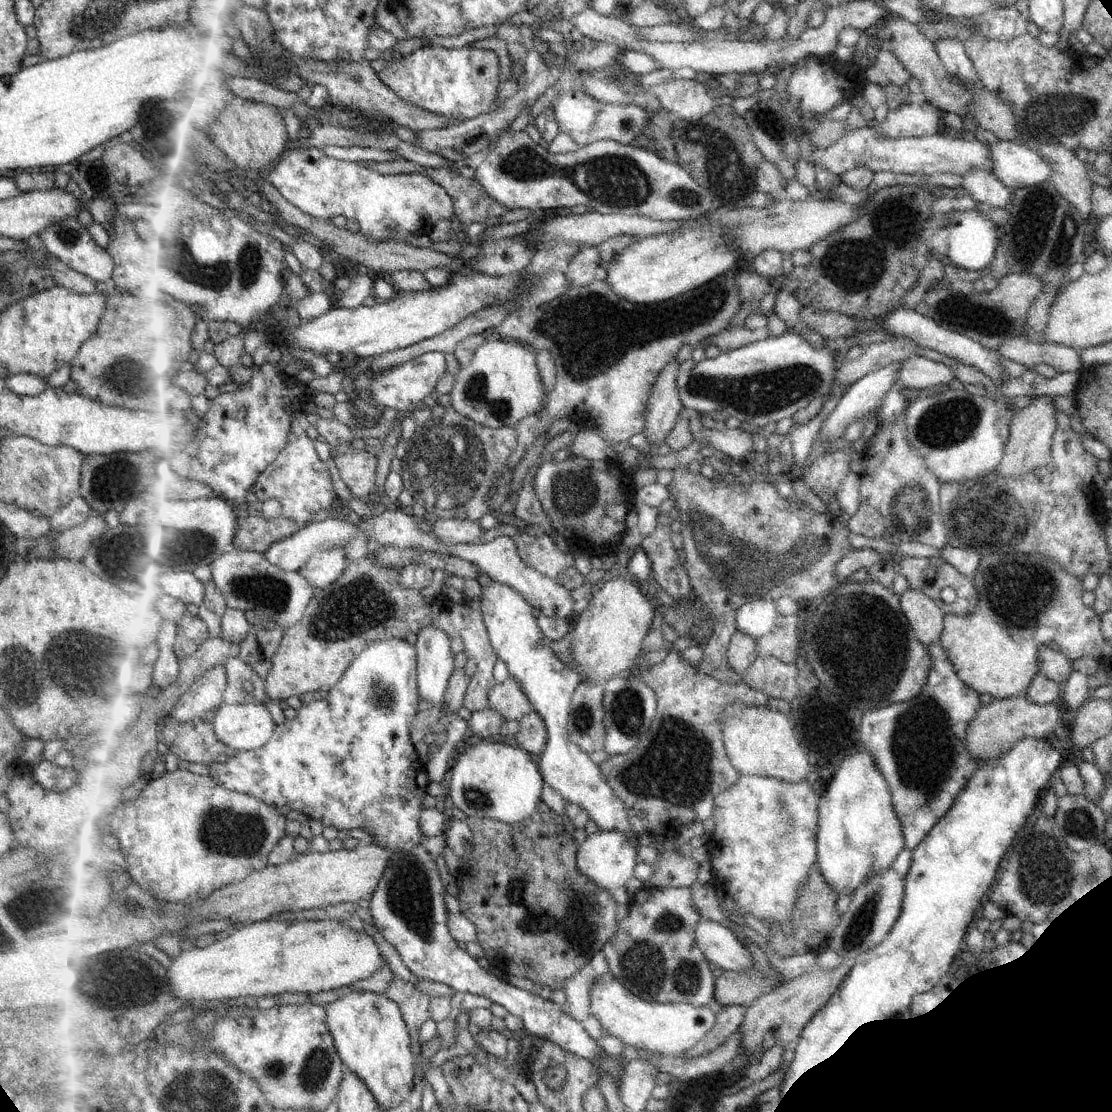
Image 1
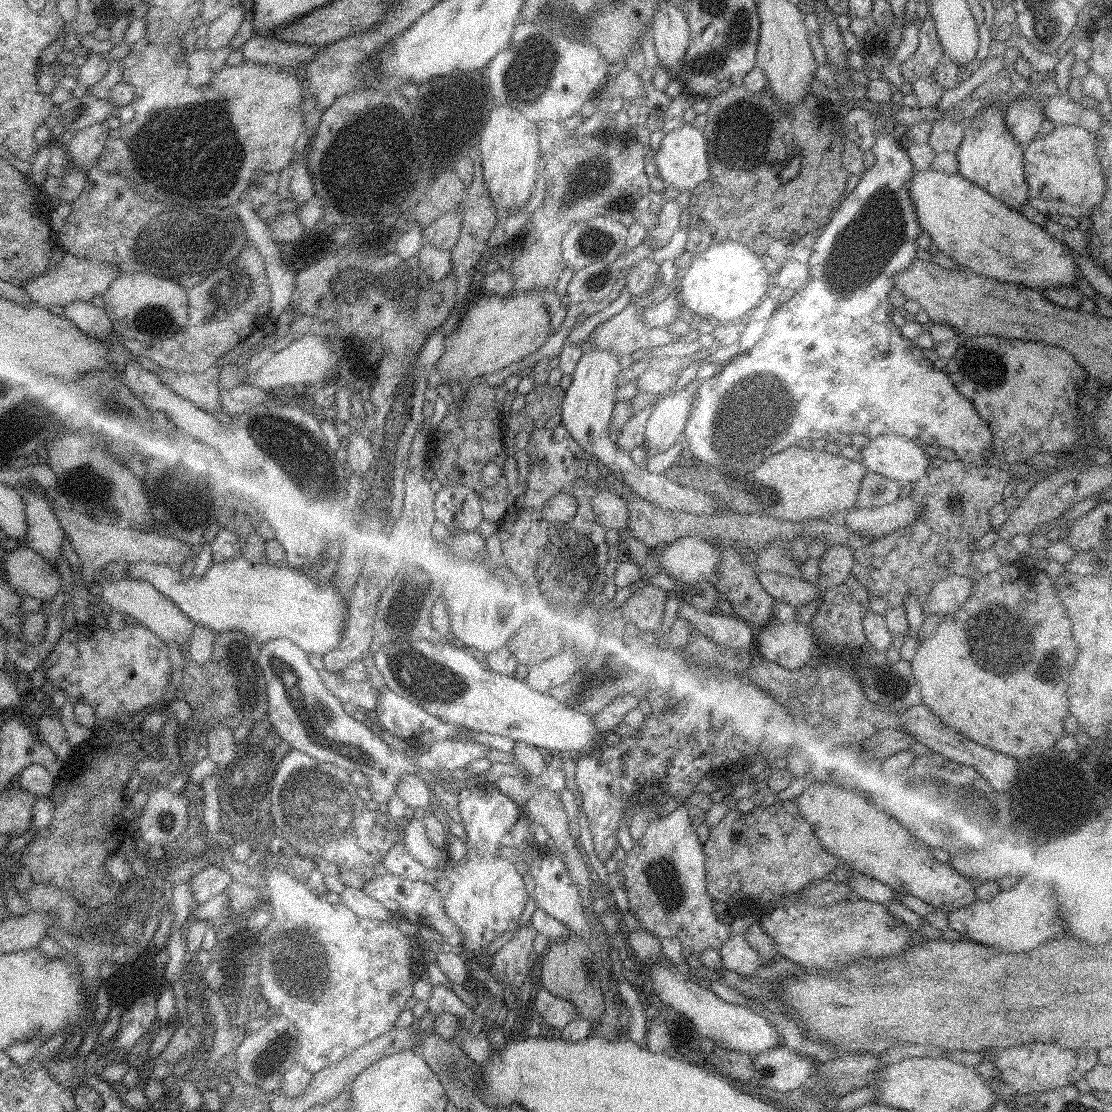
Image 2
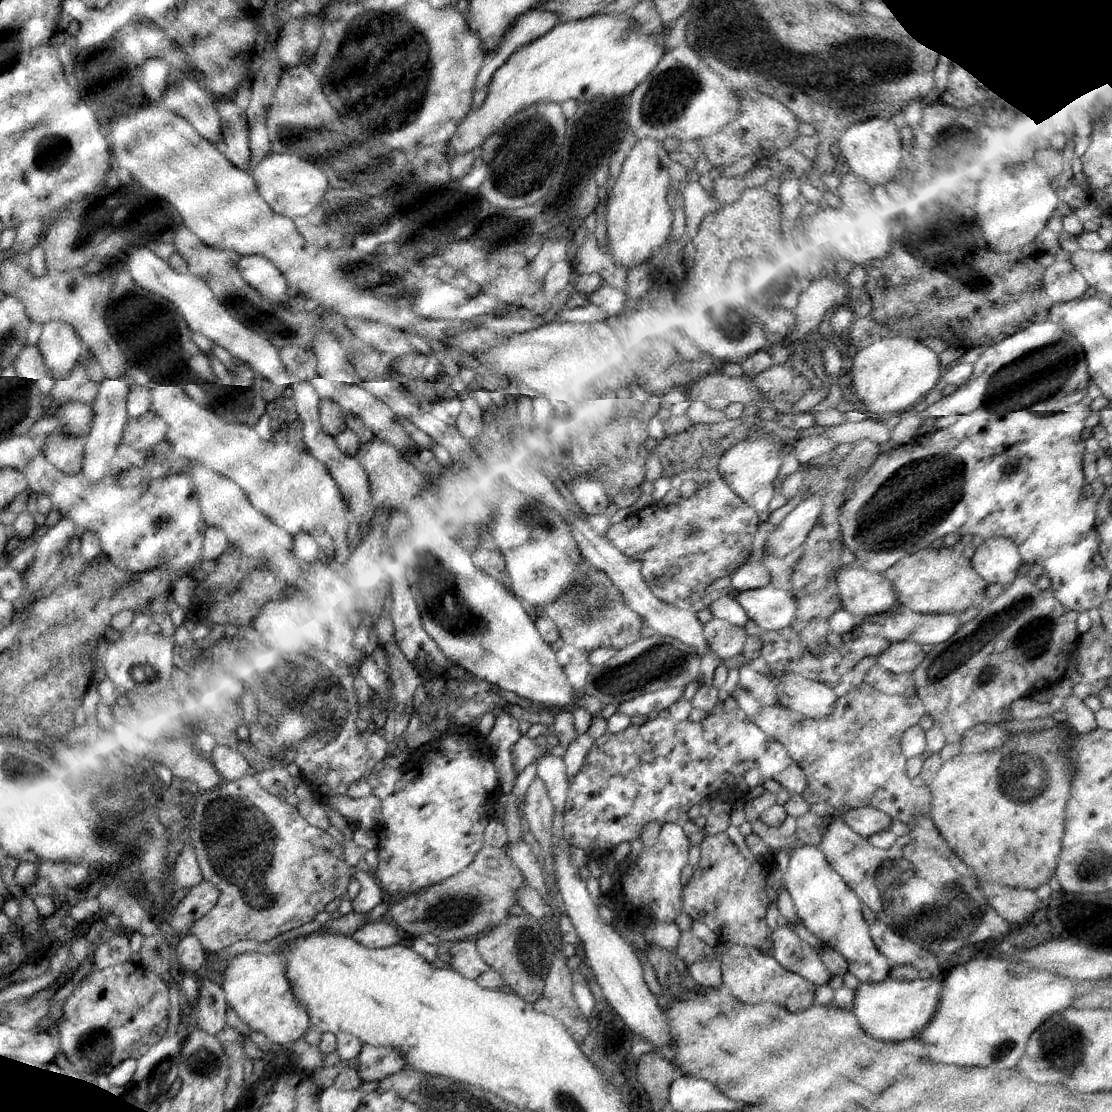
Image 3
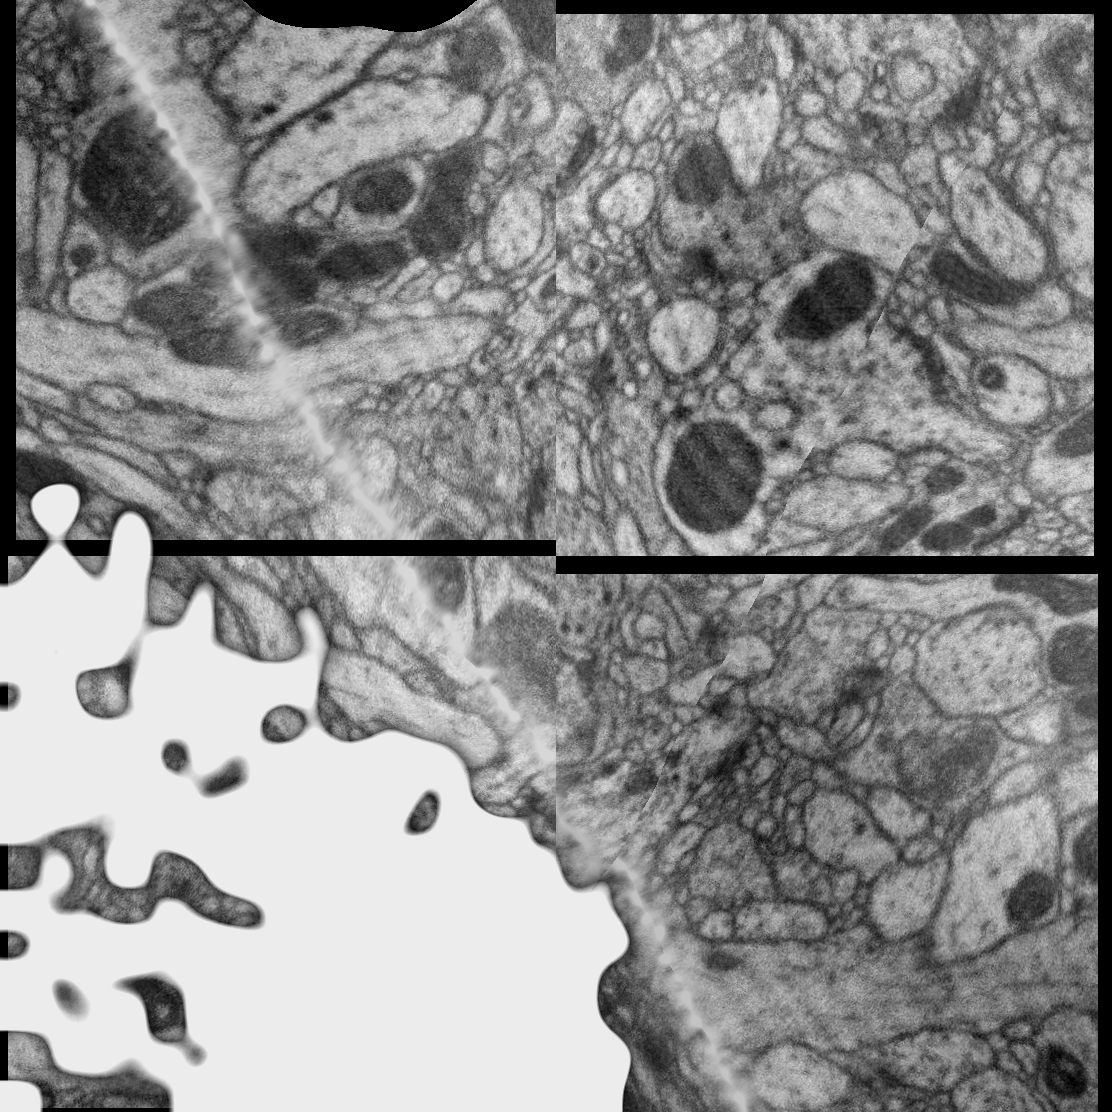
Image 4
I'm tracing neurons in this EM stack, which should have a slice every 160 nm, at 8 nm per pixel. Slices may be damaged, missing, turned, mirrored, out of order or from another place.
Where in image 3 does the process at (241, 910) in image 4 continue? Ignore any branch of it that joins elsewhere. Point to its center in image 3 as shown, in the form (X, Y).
(231, 765)

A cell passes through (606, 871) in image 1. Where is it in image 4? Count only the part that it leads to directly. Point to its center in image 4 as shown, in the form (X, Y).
(630, 198)

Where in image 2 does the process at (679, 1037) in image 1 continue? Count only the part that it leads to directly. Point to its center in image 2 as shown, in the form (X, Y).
(783, 53)

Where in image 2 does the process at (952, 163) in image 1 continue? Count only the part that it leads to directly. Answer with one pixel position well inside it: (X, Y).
(144, 602)

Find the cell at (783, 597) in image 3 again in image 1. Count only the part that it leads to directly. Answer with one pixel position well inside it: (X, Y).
(325, 566)

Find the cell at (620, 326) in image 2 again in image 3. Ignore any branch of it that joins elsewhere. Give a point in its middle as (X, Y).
(717, 390)

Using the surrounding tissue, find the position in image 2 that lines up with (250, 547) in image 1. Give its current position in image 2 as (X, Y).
(791, 605)

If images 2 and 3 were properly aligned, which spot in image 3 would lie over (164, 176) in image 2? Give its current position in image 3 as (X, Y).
(371, 82)

